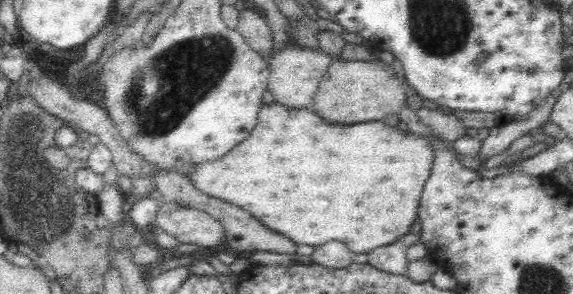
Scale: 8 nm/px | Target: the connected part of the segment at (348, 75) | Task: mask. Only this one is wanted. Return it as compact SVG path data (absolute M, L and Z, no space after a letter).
M334 59L321 76L317 94L314 96L315 114L331 124L350 125L385 119L389 113L398 114L406 104L409 84L399 80L391 64L361 60L339 61Z

